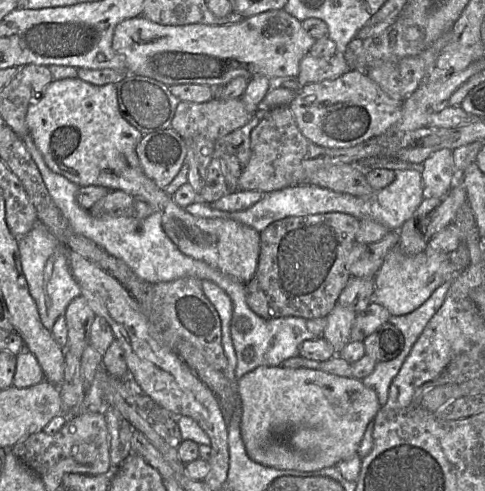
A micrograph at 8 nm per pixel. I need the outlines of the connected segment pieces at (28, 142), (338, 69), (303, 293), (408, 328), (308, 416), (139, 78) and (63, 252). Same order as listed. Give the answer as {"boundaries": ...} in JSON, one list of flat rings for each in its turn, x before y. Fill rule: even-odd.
{"boundaries":[[[30,134,22,137,22,140,25,143,25,146,29,153,31,154,33,160,35,161,45,186,48,189,50,197,52,198,55,205,60,209,63,209,63,200,66,200,65,195,70,195,73,193,74,198,76,199,77,192,80,189,80,186,71,182,66,177,53,172,46,164,40,150,37,148,36,144,33,141,33,138]],[[337,52,331,57,314,57,310,53,306,54,300,62,297,83,302,86,326,79,335,79,351,71,344,53]],[[341,212,292,216,270,224,260,232,260,254,254,277,246,284,246,302,263,319,295,316,306,320,327,317,338,303,351,275,347,260,356,242,360,220]],[[447,280,445,283,443,283,432,293,432,295,421,306,419,306,411,313,405,315,393,315,389,319,389,322,395,325,402,332,404,336,404,348,397,357,401,357,403,353,410,353,413,345,420,337,421,333,423,332,428,322,443,305,447,292,450,288,451,282,452,280]],[[261,366,239,378,235,384,241,402,240,433,249,458,280,470,318,471,356,455,367,426,381,408,376,392,366,387,362,380,315,369],[289,427,311,429,317,435,316,444,305,454,295,454,288,446,273,441,277,430]],[[128,74,116,84,117,99,121,114,144,135,170,128,176,108,180,102,171,93,170,86,147,76]],[[40,224,28,234,16,237,21,259,21,267,26,278,29,292,36,302,42,324,49,331,57,319,64,315,67,306,82,295,69,266,69,248,46,231]]]}

